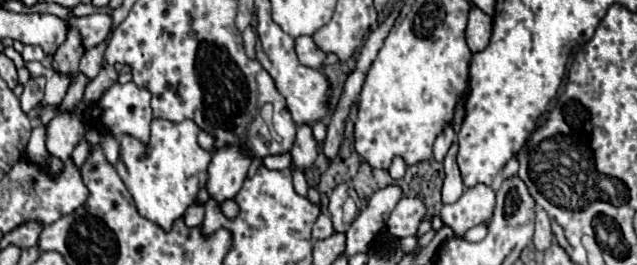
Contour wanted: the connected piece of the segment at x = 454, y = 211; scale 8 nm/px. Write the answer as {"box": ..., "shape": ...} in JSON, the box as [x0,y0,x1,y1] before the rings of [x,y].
{"box":[439,185,495,237],"shape":[[[475,185],[463,191],[463,195],[451,203],[443,205],[439,217],[445,225],[449,225],[457,237],[461,237],[467,229],[487,223],[495,209],[495,191],[489,185]]]}

